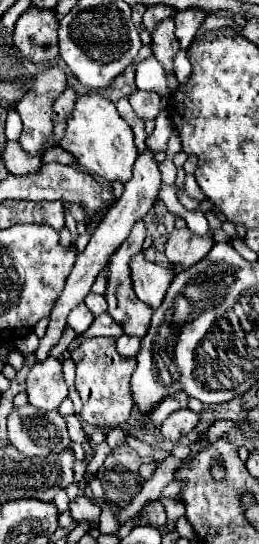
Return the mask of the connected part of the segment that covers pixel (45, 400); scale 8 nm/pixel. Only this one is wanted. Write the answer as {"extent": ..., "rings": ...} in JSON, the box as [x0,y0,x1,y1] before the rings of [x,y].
{"extent":[26,356,68,412],"rings":[[[52,356],[44,362],[36,362],[26,378],[26,394],[34,408],[44,412],[56,410],[68,396],[68,386],[62,376],[62,362]]]}

